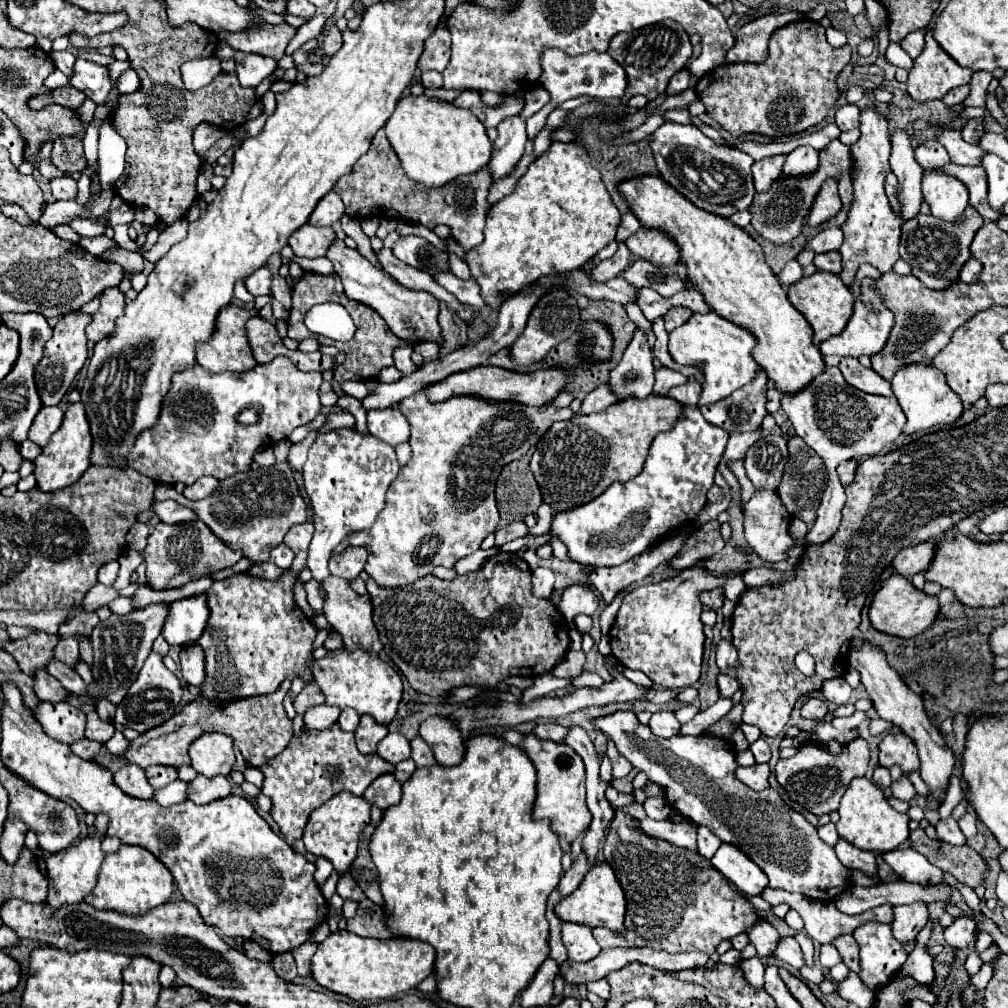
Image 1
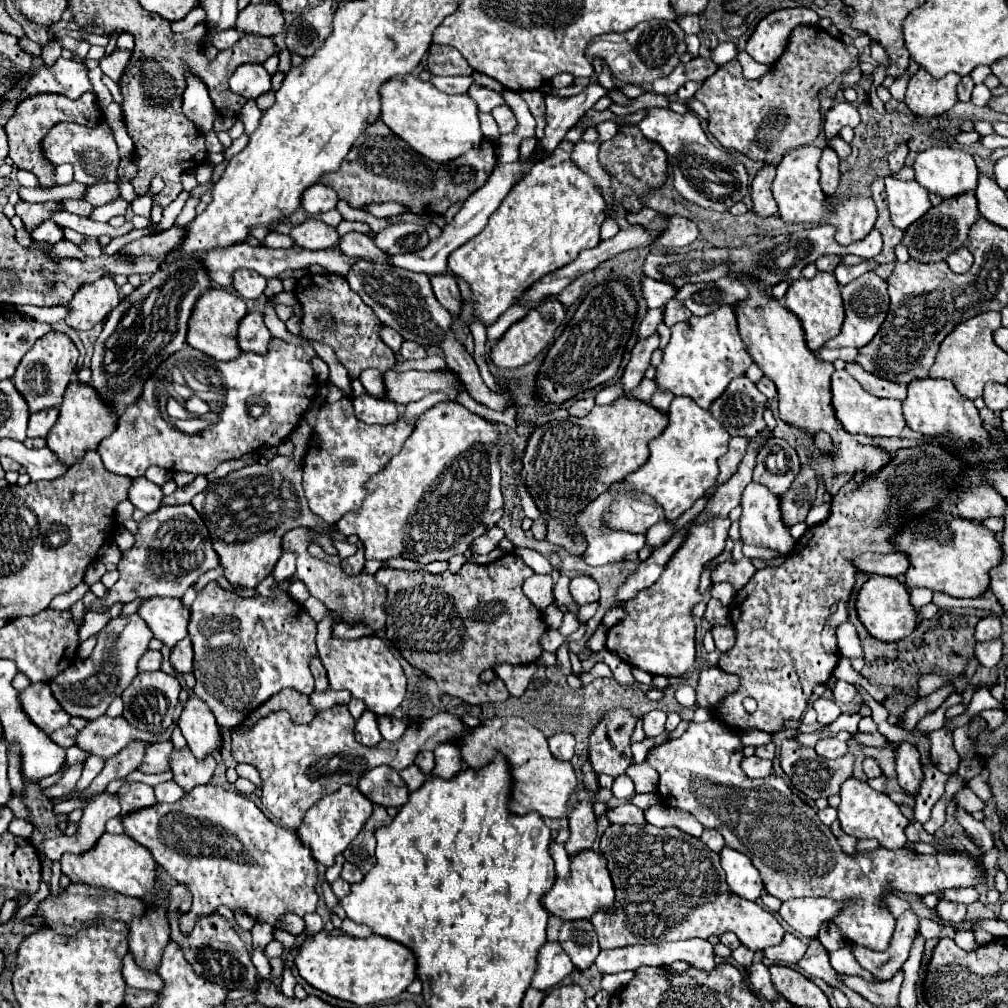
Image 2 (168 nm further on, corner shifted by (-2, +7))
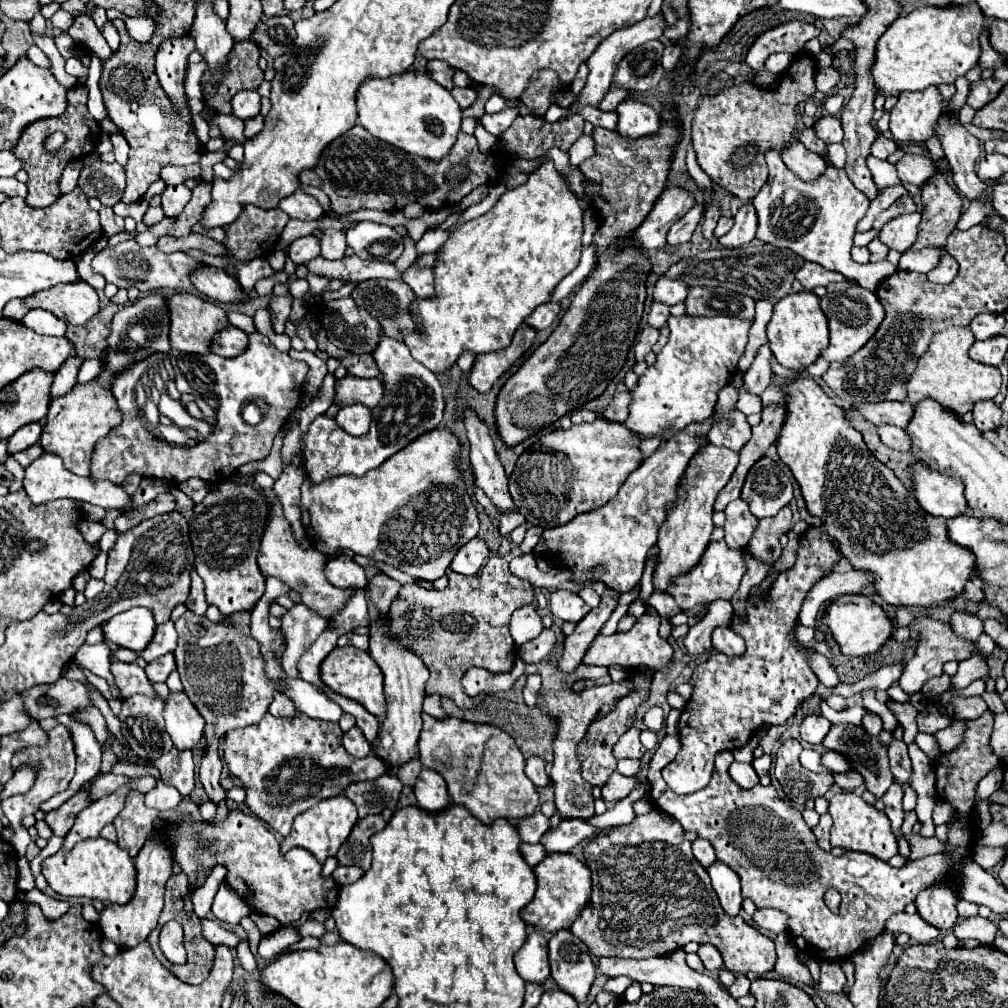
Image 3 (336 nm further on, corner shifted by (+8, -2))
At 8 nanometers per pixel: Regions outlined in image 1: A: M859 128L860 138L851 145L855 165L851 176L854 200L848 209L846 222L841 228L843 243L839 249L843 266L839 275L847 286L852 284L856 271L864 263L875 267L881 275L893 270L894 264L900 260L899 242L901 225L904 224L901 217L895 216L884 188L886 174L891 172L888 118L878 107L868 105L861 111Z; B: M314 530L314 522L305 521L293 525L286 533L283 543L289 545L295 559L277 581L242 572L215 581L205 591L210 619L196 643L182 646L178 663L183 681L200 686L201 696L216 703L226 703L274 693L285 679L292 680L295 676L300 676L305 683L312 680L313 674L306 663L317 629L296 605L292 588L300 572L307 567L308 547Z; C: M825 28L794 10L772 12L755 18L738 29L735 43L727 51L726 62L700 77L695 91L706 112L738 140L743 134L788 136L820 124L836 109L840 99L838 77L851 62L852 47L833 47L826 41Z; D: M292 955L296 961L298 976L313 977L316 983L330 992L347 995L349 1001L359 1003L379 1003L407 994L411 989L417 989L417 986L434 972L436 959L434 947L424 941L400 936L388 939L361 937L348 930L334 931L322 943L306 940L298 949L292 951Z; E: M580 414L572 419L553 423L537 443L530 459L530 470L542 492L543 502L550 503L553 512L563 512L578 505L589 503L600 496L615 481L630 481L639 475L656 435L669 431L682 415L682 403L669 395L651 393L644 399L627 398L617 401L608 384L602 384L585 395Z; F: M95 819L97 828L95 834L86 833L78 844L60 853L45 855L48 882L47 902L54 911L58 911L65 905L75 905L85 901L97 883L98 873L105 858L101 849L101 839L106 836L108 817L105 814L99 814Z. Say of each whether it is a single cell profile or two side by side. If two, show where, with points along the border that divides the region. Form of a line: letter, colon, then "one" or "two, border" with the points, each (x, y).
A: one
B: two, border (197, 641), (205, 656), (205, 679), (200, 686)
C: two, border (803, 17), (779, 26), (770, 35), (766, 55), (760, 62), (726, 62)
D: two, border (319, 943), (310, 960), (312, 976)
E: two, border (617, 402), (613, 402), (599, 411), (580, 414)
F: one

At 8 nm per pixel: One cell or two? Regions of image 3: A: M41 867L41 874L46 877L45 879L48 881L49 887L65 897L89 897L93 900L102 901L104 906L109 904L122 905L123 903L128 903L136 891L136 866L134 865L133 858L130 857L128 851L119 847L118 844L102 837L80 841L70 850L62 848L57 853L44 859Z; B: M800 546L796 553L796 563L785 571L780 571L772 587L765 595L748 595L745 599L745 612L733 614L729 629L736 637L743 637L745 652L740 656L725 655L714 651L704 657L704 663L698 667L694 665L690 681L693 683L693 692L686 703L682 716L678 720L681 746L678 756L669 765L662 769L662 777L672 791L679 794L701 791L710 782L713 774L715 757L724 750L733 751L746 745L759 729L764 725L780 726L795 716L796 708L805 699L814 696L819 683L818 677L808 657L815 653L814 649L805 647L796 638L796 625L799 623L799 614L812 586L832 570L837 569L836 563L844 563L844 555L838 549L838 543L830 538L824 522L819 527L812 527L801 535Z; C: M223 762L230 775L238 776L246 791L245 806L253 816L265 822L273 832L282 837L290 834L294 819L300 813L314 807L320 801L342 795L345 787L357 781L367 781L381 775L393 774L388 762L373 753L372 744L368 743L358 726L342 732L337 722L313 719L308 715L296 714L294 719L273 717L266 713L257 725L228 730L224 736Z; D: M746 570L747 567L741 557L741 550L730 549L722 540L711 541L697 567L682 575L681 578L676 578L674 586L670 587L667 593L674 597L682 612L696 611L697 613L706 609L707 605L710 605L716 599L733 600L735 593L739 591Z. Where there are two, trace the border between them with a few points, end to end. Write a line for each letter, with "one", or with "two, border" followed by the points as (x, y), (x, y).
A: one
B: one
C: two, border (344, 732), (341, 742), (343, 748), (349, 754), (363, 757), (370, 752), (372, 753)
D: one

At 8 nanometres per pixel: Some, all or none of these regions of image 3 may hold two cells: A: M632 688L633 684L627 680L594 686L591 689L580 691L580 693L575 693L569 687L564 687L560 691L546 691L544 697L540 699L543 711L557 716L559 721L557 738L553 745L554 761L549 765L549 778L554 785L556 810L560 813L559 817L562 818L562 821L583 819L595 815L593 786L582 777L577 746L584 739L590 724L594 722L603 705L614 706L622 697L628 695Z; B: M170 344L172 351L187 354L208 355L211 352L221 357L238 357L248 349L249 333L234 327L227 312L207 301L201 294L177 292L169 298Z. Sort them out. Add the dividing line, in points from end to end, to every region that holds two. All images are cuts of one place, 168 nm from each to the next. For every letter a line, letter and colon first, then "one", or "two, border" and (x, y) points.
A: one
B: two, border (230, 325), (220, 330), (213, 337), (210, 344), (211, 351)

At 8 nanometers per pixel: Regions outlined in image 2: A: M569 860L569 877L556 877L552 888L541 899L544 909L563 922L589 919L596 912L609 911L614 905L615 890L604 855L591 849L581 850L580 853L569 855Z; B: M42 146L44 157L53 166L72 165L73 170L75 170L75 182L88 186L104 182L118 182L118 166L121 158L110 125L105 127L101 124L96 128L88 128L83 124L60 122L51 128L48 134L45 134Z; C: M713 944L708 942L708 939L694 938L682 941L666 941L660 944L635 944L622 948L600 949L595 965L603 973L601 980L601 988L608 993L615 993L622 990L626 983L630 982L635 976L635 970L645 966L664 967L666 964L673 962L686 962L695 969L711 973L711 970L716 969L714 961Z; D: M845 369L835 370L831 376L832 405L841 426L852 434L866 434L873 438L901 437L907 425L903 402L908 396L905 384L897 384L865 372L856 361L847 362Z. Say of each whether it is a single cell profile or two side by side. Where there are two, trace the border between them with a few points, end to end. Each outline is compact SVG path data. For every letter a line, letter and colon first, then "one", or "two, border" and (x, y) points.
A: one
B: one
C: two, border (634, 971), (622, 970), (603, 973)
D: two, border (844, 369), (873, 395), (891, 397), (902, 403)

